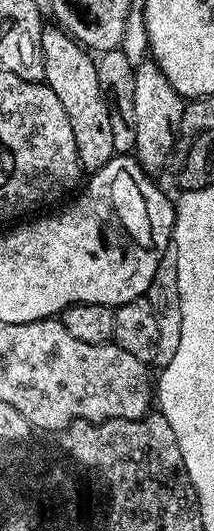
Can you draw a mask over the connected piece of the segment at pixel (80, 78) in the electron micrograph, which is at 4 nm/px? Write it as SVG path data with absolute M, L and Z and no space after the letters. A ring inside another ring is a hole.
M48 23L44 25L42 31L42 59L44 60L44 81L50 87L50 91L58 95L62 107L66 107L66 115L70 115L70 127L74 127L74 143L78 147L81 170L95 171L106 167L106 163L110 163L110 159L117 156L114 151L114 127L110 127L113 110L108 100L104 98L104 92L98 83L98 71L93 54L83 45L79 45L65 29L61 29L55 23Z

